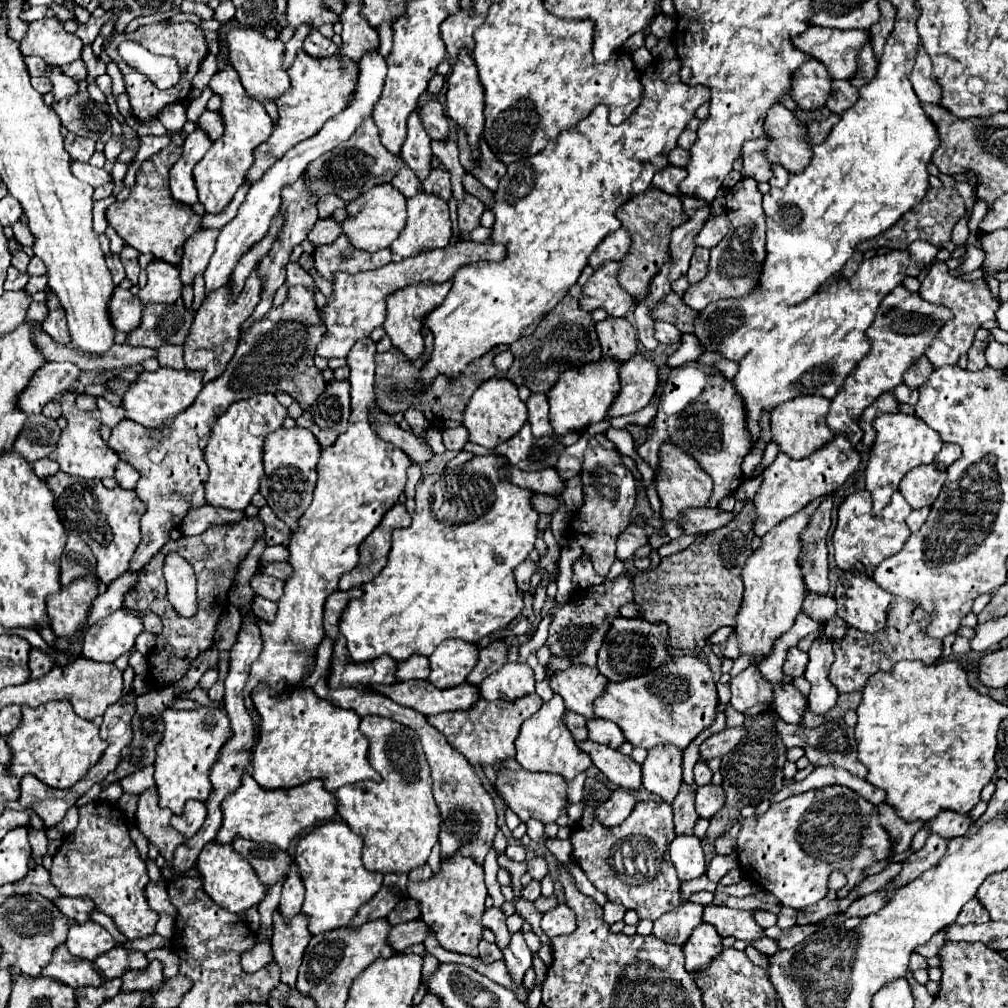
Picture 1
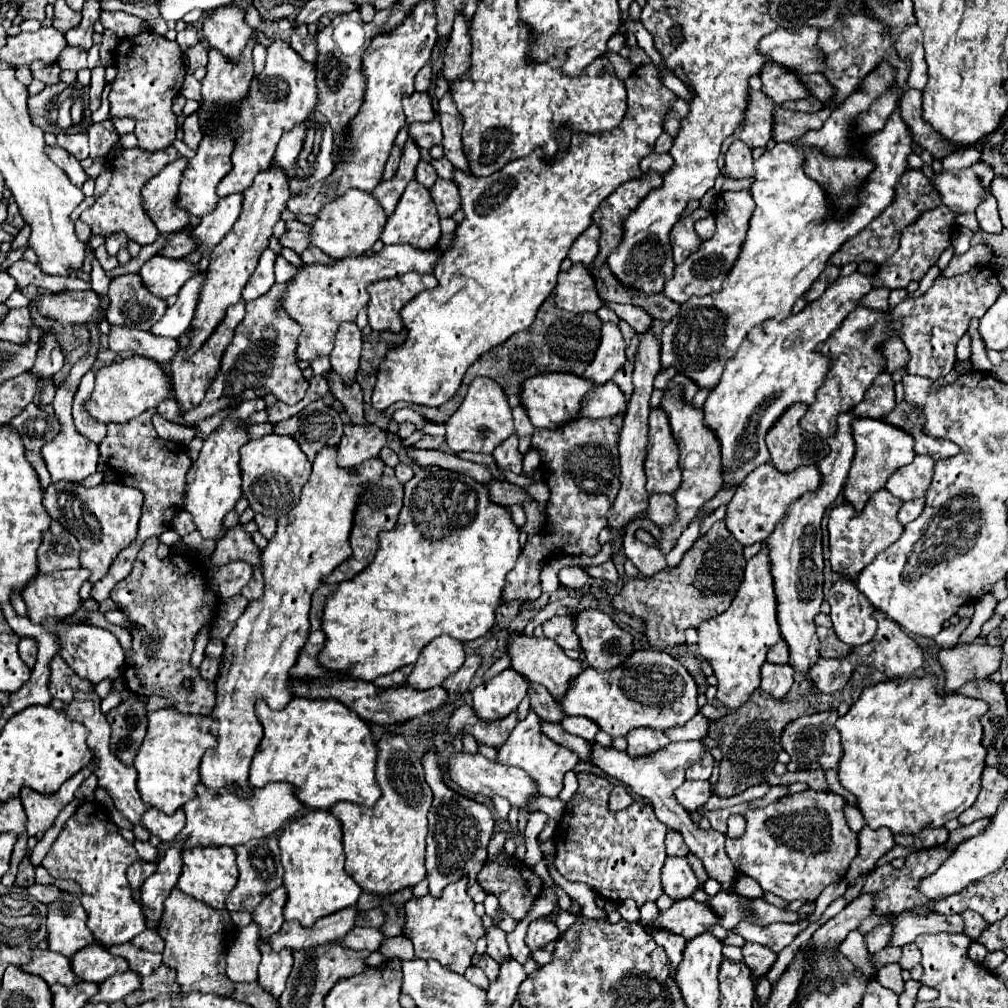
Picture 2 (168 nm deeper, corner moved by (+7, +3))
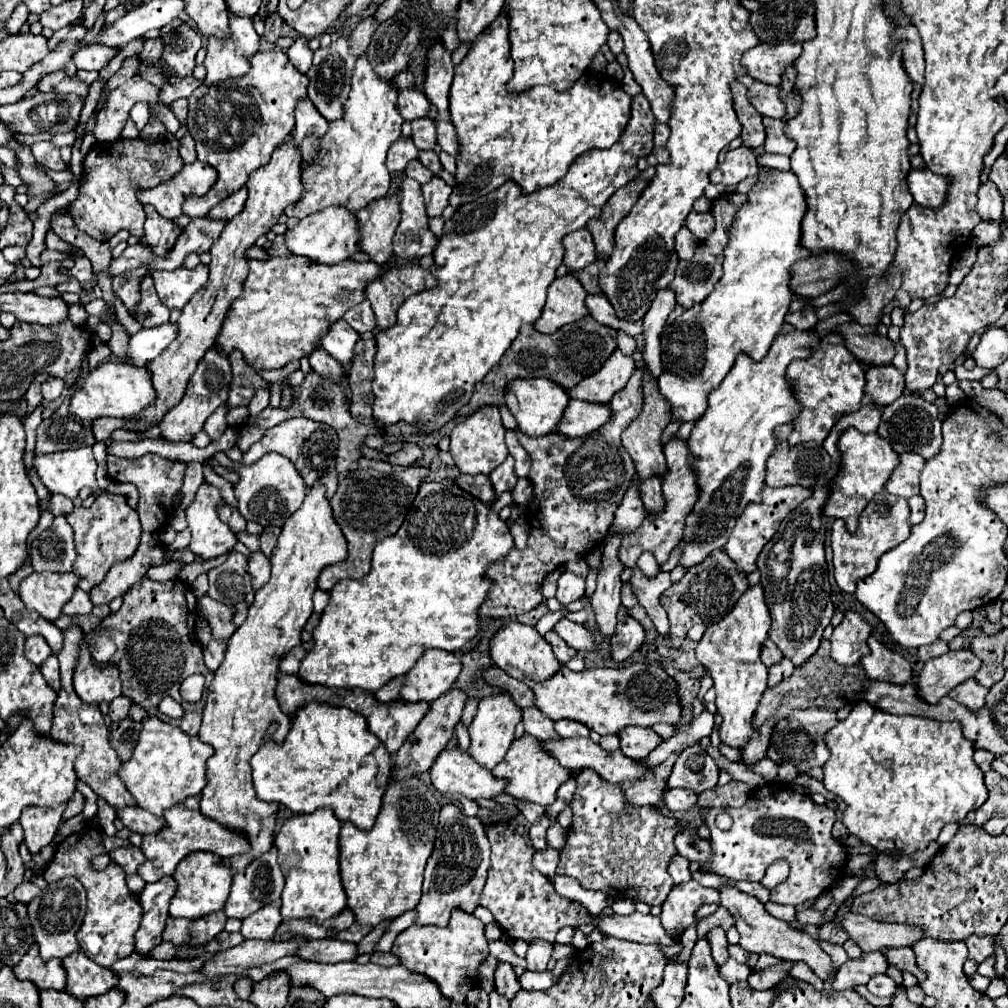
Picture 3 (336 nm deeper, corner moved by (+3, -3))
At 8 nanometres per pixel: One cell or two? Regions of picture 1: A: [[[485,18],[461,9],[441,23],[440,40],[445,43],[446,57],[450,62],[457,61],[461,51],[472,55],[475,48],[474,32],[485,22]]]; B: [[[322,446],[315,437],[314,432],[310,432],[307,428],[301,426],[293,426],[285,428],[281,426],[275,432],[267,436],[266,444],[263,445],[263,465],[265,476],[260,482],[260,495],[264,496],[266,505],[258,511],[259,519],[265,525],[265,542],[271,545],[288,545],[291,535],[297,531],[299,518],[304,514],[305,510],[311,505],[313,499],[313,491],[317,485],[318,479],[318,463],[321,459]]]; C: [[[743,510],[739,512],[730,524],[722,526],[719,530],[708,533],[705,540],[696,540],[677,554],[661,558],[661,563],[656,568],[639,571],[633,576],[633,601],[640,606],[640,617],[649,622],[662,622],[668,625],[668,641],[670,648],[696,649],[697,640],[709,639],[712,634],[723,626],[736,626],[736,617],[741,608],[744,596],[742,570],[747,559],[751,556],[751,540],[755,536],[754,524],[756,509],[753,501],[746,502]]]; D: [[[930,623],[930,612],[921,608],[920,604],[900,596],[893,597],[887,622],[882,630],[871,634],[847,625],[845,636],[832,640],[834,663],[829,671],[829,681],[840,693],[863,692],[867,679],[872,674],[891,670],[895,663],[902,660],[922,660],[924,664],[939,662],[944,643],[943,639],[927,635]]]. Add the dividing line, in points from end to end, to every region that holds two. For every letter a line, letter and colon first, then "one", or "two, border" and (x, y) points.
A: one
B: two, border (266, 504), (288, 527), (290, 535)
C: one
D: one

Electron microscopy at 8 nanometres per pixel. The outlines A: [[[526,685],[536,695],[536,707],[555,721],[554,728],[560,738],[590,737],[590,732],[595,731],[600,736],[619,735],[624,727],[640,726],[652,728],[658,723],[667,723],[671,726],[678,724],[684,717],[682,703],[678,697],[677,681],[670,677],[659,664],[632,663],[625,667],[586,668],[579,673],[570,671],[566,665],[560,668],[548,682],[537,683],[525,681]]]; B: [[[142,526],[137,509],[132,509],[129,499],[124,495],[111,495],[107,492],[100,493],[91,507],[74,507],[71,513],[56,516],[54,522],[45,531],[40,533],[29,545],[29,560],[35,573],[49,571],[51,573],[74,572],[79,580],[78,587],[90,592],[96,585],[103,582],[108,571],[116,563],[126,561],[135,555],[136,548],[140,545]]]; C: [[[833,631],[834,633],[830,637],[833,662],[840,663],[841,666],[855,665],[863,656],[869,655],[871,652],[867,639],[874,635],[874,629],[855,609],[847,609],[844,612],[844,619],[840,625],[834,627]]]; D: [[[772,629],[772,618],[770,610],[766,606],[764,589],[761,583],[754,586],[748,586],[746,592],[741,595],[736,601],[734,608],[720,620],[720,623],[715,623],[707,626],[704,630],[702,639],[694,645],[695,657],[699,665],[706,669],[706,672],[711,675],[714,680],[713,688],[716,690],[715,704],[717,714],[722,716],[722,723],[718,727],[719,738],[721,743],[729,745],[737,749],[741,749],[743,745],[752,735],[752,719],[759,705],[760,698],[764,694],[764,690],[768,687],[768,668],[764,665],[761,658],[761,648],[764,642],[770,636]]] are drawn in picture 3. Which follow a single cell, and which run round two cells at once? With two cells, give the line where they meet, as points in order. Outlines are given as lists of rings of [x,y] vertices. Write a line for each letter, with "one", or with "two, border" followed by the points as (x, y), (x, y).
A: two, border (555, 721), (567, 718), (582, 722), (591, 730)
B: two, border (65, 516), (67, 523), (72, 529), (76, 551), (76, 557), (72, 566), (73, 571)
C: one
D: one

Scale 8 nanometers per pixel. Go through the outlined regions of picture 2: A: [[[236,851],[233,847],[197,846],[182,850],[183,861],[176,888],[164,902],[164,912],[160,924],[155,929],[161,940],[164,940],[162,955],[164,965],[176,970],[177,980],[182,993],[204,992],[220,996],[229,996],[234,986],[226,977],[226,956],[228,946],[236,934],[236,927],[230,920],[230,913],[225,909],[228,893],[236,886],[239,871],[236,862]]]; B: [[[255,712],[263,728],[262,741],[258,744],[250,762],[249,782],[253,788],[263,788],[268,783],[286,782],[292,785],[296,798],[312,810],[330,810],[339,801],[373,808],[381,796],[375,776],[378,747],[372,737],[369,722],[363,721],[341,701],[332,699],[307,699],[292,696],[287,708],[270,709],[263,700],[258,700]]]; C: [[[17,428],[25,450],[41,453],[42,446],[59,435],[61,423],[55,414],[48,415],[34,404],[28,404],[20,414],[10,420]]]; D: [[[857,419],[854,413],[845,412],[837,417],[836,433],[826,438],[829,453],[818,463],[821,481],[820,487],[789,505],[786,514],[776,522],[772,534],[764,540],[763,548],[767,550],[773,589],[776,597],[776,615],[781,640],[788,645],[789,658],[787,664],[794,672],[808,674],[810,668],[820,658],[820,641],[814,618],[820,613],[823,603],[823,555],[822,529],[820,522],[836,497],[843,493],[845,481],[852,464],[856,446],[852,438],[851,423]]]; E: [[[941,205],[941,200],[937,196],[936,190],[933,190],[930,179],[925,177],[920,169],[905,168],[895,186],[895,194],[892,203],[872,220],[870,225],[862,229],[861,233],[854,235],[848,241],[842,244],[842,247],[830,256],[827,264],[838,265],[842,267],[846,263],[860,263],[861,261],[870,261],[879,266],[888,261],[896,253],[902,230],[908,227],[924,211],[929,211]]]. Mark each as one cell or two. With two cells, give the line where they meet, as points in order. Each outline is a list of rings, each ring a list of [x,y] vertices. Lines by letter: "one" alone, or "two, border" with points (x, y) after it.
A: two, border (175, 888), (207, 907), (213, 909), (224, 908)
B: one
C: one
D: one
E: one

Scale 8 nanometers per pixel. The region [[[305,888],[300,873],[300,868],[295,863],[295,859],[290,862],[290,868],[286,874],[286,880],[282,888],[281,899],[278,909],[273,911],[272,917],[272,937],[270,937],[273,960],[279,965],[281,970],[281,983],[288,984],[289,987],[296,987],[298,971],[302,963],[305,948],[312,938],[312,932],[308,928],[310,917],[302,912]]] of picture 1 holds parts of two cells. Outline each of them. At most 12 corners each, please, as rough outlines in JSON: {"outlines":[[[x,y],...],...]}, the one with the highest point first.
{"outlines":[[[290,862],[278,905],[286,919],[302,912],[305,888]],[[273,911],[273,960],[281,983],[296,987],[312,938],[304,912]]]}

